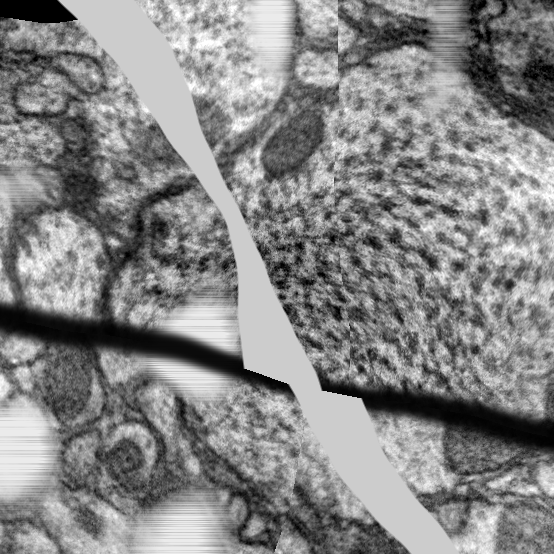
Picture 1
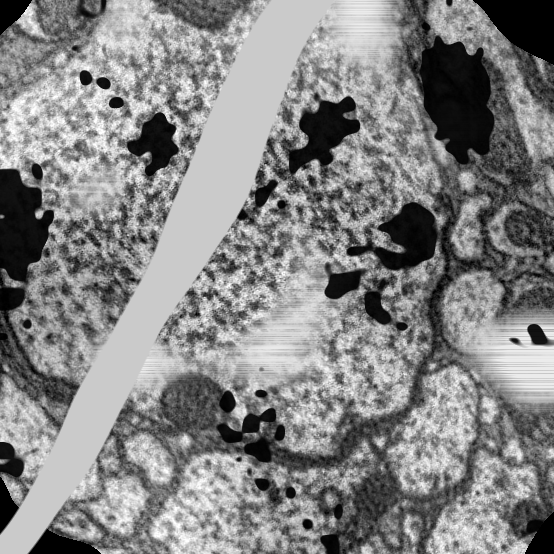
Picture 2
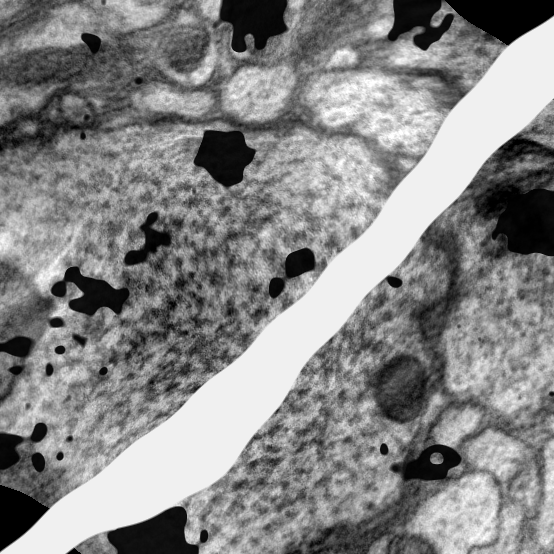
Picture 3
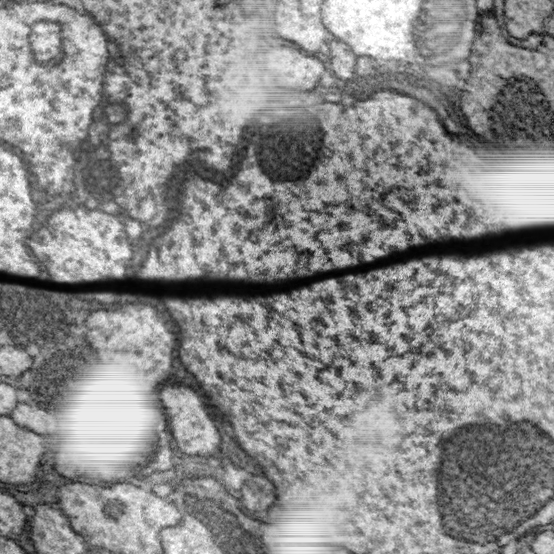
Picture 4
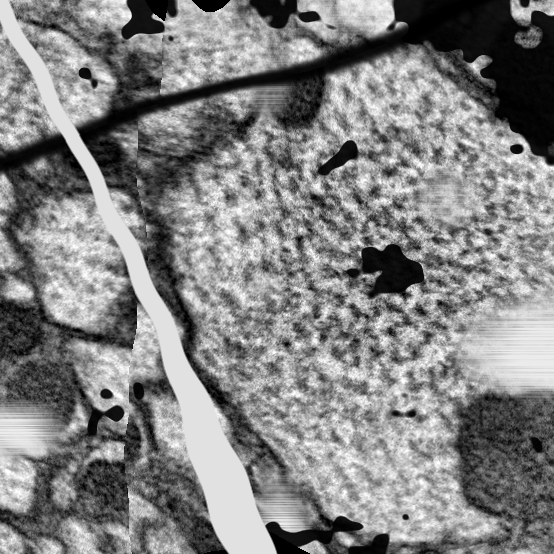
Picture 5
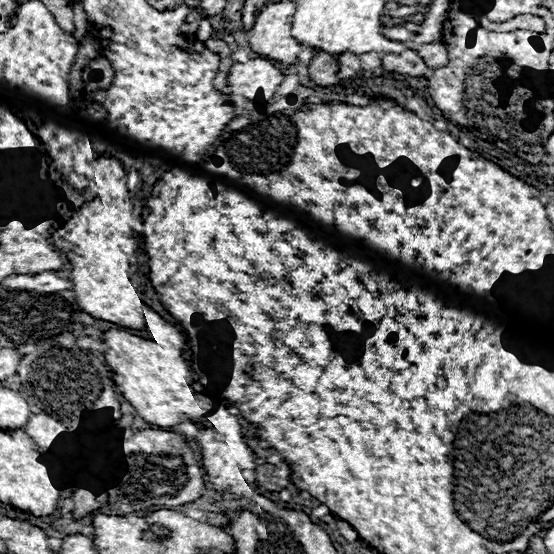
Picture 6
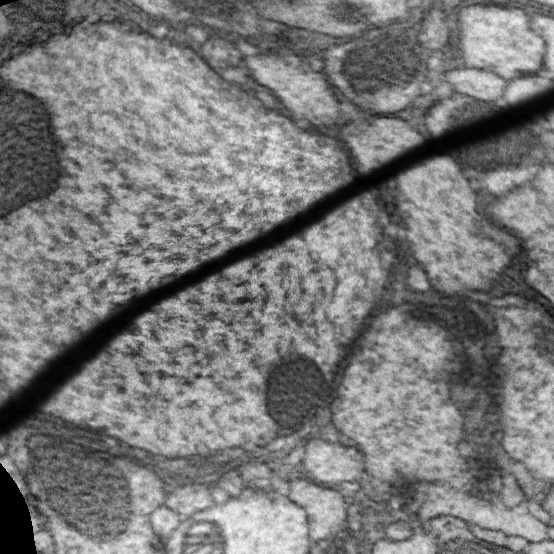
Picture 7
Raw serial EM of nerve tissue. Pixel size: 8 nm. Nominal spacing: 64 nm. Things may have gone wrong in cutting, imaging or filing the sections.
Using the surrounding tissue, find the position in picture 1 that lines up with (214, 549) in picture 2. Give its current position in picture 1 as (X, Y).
(220, 34)

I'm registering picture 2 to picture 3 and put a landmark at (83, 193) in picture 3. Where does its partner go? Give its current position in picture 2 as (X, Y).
(362, 100)

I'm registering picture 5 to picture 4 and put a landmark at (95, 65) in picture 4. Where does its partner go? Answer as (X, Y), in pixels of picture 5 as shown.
(101, 92)

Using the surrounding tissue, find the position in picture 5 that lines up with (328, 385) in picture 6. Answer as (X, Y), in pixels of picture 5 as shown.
(317, 376)

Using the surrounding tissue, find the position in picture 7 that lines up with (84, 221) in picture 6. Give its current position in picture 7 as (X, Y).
(495, 267)

